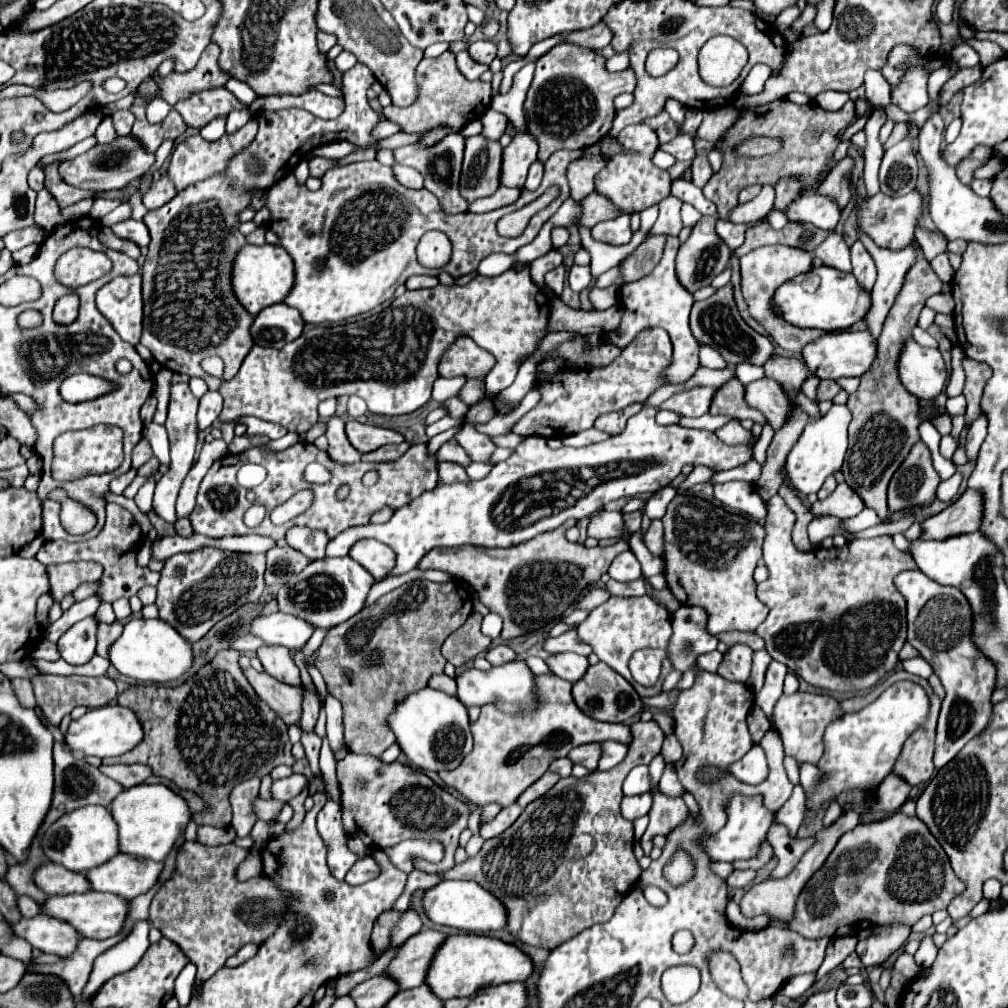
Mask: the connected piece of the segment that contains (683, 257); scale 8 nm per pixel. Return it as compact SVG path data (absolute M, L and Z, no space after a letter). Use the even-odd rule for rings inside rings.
M704 216L694 228L692 234L688 236L688 240L680 246L678 250L678 258L676 258L676 266L678 266L678 280L682 282L682 286L686 286L686 290L696 292L702 286L710 286L710 282L728 266L732 256L732 250L722 242L722 238L716 232L716 222L714 218Z

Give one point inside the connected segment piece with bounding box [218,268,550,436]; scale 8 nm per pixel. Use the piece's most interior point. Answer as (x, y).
(385, 359)

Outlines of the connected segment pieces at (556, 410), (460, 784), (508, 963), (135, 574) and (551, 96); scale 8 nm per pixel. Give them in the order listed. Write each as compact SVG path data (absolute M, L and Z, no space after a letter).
M650 328L640 332L630 346L608 366L590 368L590 370L572 370L564 366L558 374L542 378L540 390L542 400L522 416L514 426L514 432L520 436L548 436L562 438L572 432L582 432L594 426L594 420L604 412L622 410L632 402L644 402L652 392L662 388L664 370L672 364L672 342L666 330Z
M538 676L538 690L542 690L542 706L518 718L494 710L494 706L482 706L478 722L472 724L474 750L458 768L438 772L442 782L458 790L474 806L498 804L500 808L508 808L548 770L552 760L566 756L574 746L606 740L632 742L628 724L598 722L582 714L574 706L570 682L558 676Z
M456 934L448 936L446 942L434 956L426 984L442 1000L472 996L480 988L498 986L504 982L524 982L534 970L534 962L514 944L508 944L494 936L484 934Z
M108 504L105 509L106 524L96 538L84 540L84 542L66 542L66 540L44 542L44 546L38 550L36 558L46 566L56 564L56 562L74 562L74 560L96 560L96 562L100 562L104 566L104 574L100 580L102 586L98 588L98 594L102 596L104 602L114 602L118 598L134 596L146 584L156 586L160 574L150 572L148 568L136 566L134 558L136 558L136 552L142 544L142 532L140 532L140 526L134 520L134 516L118 504Z
M562 42L540 56L524 102L528 130L540 144L538 160L546 162L558 150L580 150L598 144L612 128L614 98L622 92L632 92L634 86L636 74L630 66L622 72L608 72L606 58L582 46Z

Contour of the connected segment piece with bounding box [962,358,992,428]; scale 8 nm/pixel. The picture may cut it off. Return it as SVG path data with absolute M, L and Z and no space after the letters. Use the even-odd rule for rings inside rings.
M970 358L962 360L962 368L966 372L966 384L964 384L964 392L962 394L964 394L966 402L968 402L964 418L966 418L966 428L970 428L972 422L978 418L978 414L982 412L980 410L980 398L982 398L984 384L990 378L992 370L990 370L990 366L974 362Z

